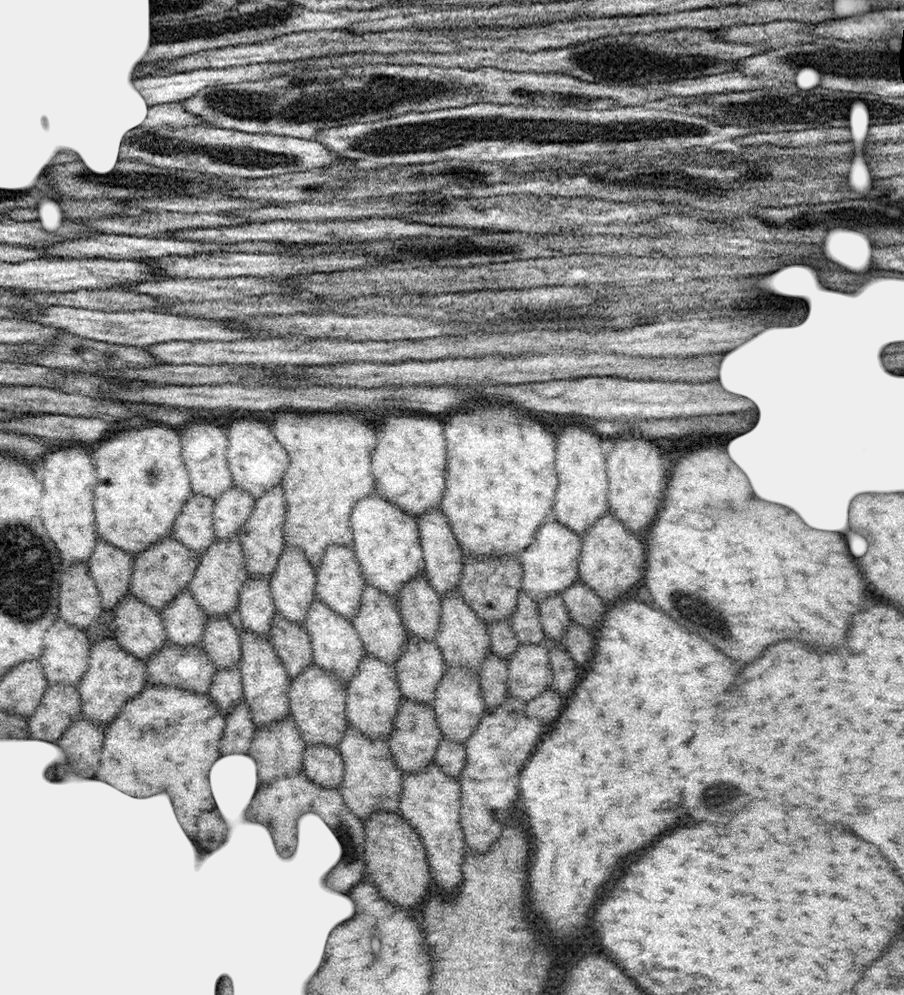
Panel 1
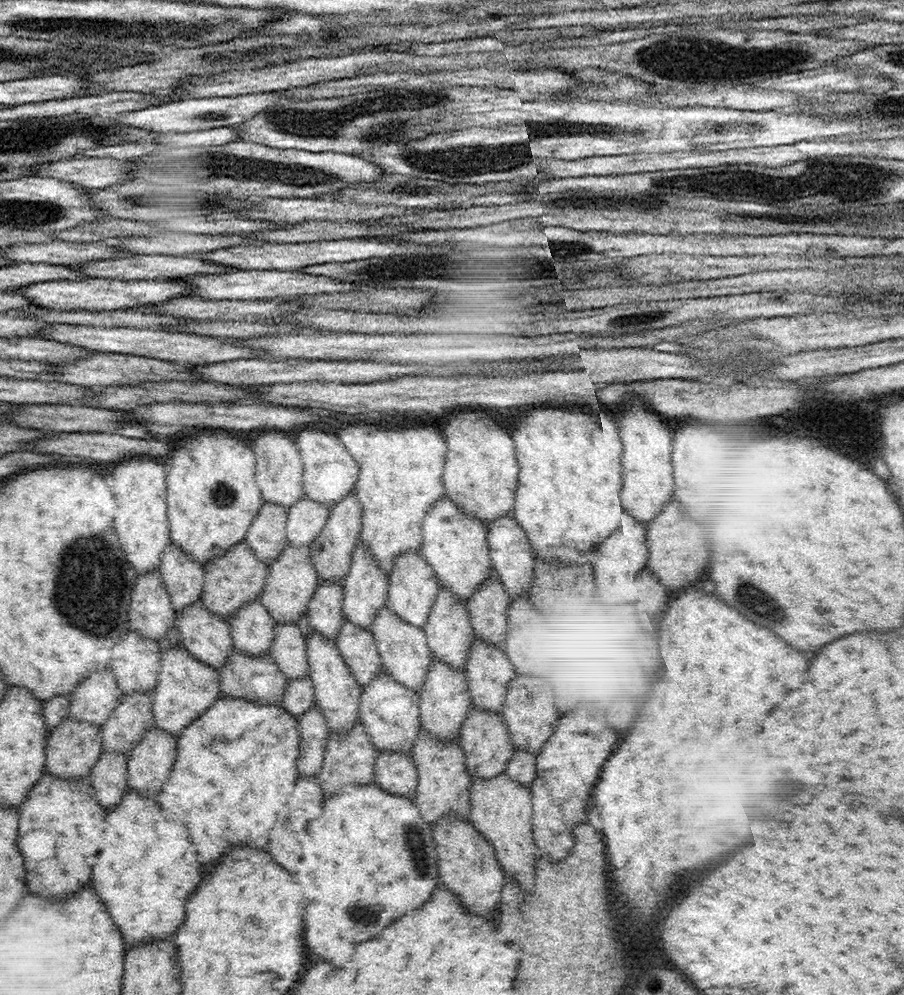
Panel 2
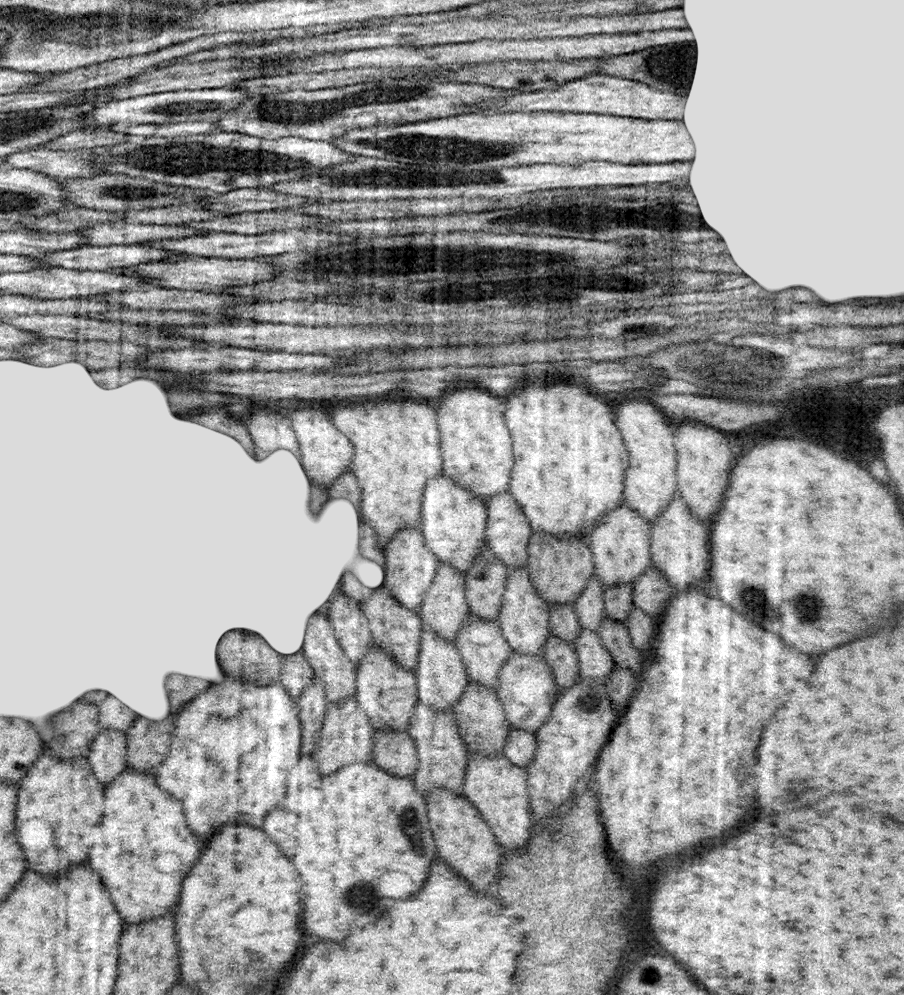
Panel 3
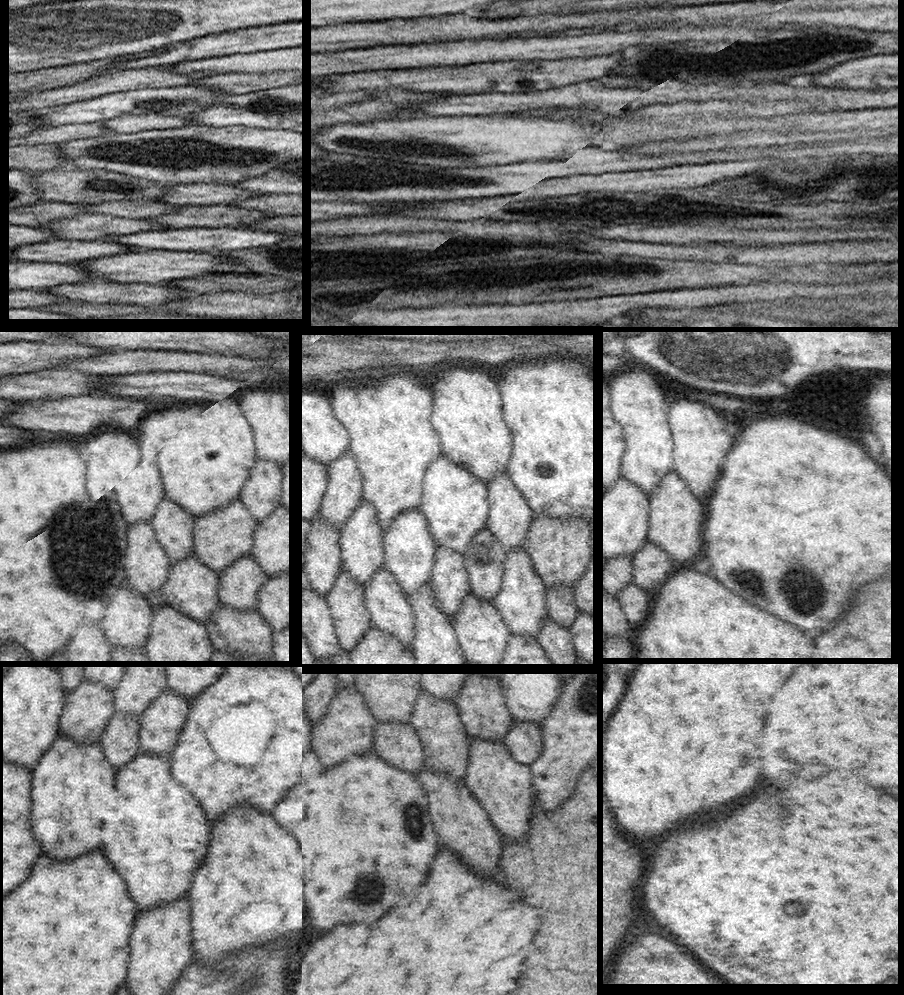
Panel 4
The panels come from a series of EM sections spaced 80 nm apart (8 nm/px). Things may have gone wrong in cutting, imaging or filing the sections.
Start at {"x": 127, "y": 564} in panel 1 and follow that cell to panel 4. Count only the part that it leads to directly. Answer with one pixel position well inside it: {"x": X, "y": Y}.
{"x": 173, "y": 526}

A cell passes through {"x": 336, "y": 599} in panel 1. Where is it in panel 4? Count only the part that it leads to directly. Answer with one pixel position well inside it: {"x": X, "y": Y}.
{"x": 410, "y": 553}

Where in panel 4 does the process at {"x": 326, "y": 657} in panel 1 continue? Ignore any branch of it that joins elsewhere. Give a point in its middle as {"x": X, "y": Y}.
{"x": 388, "y": 605}

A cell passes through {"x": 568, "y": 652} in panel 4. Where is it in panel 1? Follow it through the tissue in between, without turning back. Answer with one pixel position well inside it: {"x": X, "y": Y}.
{"x": 493, "y": 674}

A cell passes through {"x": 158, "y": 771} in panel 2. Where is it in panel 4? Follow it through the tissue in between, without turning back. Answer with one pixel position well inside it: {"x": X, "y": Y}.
{"x": 162, "y": 722}

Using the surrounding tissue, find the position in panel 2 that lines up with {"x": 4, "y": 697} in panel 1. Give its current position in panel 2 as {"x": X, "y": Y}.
{"x": 76, "y": 718}

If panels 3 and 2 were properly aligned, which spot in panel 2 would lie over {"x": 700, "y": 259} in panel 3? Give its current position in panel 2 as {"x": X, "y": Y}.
{"x": 697, "y": 249}

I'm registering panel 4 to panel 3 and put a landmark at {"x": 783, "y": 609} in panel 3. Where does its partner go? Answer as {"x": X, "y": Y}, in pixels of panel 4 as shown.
{"x": 780, "y": 596}

